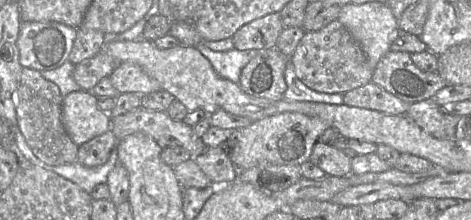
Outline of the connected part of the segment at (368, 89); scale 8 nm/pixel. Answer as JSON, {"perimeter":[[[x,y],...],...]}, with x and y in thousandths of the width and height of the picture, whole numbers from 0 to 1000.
{"perimeter":[[[786,368],[728,427],[728,473],[822,518],[862,518],[868,468]]]}

